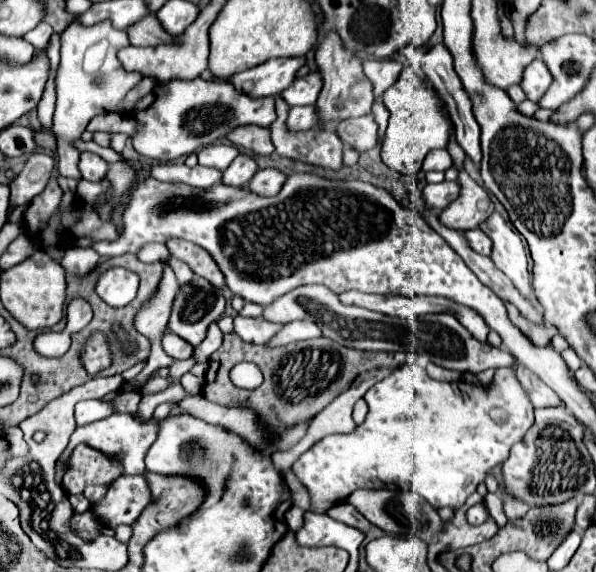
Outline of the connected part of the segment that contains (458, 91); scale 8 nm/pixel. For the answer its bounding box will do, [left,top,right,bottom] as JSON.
[421,43,481,163]

